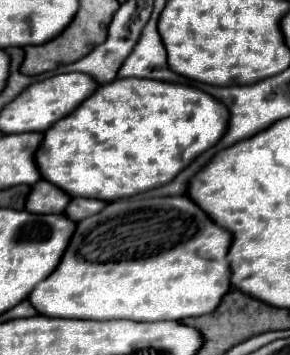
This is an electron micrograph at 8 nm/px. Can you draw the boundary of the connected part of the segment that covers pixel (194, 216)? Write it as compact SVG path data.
M185 195L153 199L119 199L101 213L81 219L57 269L27 297L39 315L61 319L133 319L181 321L211 313L231 289L227 251L231 233L215 225Z

